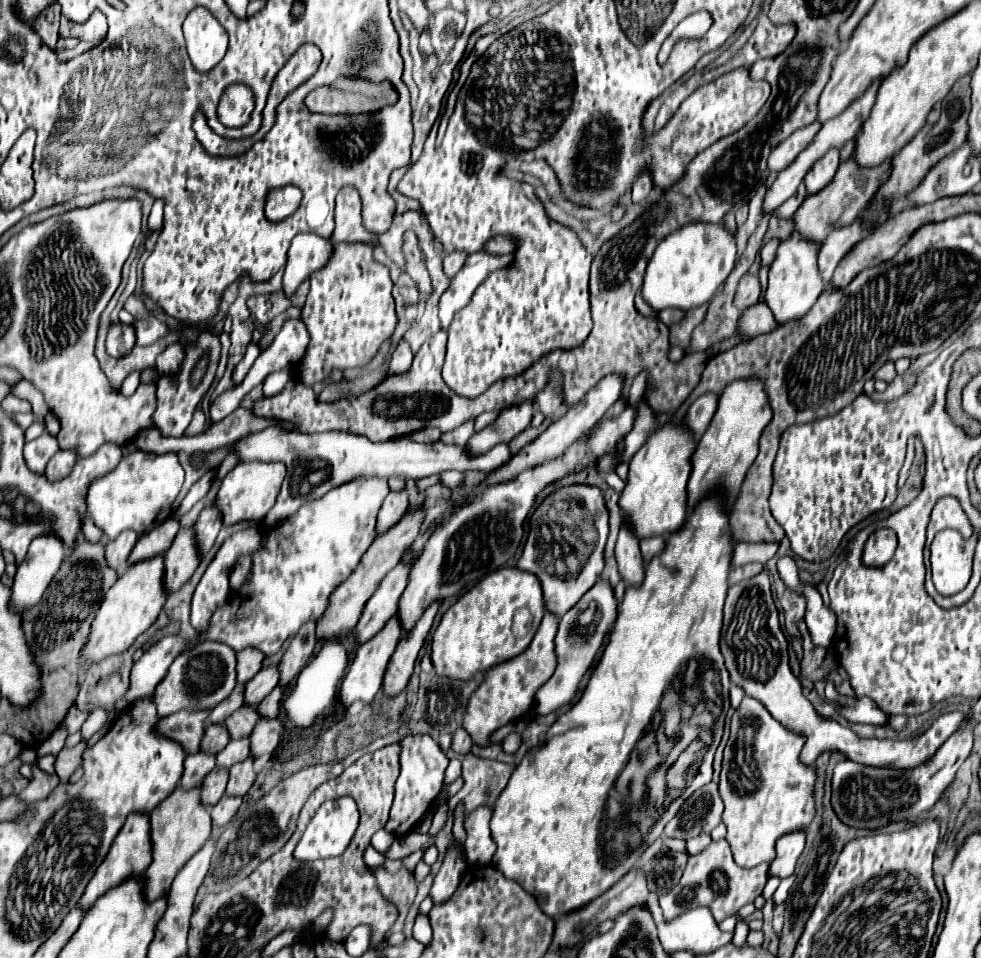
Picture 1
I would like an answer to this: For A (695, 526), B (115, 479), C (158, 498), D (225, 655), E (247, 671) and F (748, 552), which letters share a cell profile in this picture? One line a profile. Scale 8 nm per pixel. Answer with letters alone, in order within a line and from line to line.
A
B C
D
E
F

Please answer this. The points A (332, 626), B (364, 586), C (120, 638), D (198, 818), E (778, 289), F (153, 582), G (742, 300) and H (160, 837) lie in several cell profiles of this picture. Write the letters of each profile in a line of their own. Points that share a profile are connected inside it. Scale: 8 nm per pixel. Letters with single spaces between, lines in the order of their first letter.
A B
C F
D H
E
G

